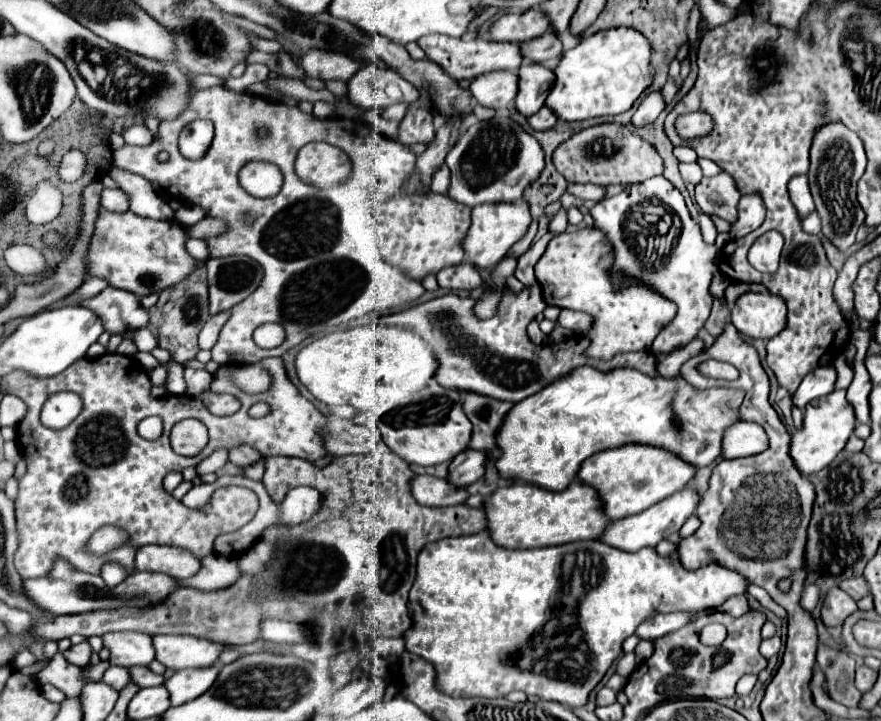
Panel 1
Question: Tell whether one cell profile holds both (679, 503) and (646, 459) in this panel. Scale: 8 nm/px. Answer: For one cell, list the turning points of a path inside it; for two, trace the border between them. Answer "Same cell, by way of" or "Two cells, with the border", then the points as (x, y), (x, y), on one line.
Two cells, with the border (612, 522), (630, 517), (631, 515), (638, 515), (649, 509), (649, 507), (656, 505), (659, 501), (663, 501), (663, 499), (691, 485)

